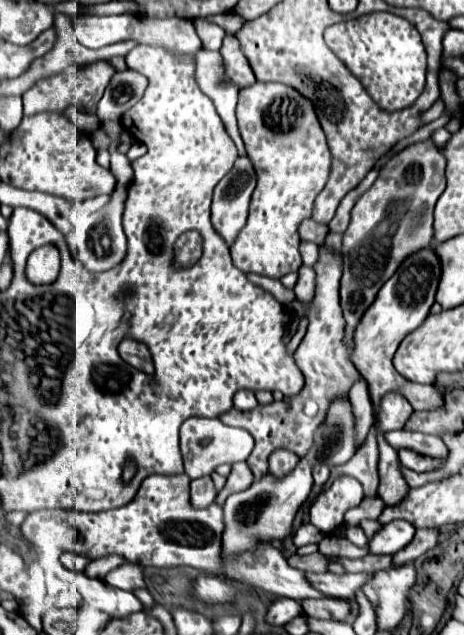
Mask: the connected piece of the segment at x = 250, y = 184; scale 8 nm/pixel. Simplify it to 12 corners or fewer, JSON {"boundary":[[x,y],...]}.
{"boundary":[[247,155],[213,193],[211,223],[231,245],[257,175]]}

